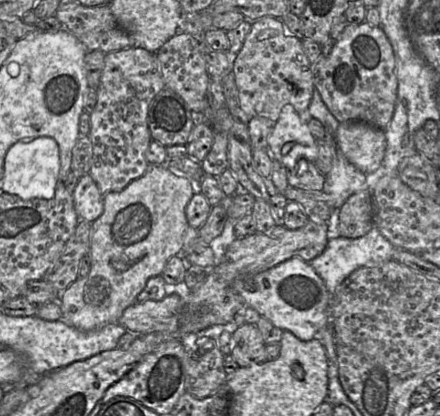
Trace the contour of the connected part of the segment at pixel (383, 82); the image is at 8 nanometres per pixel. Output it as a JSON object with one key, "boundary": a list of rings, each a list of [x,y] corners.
{"boundary":[[[348,24],[331,52],[313,66],[315,88],[339,122],[362,121],[385,131],[397,100],[398,81],[392,45],[380,26]]]}

